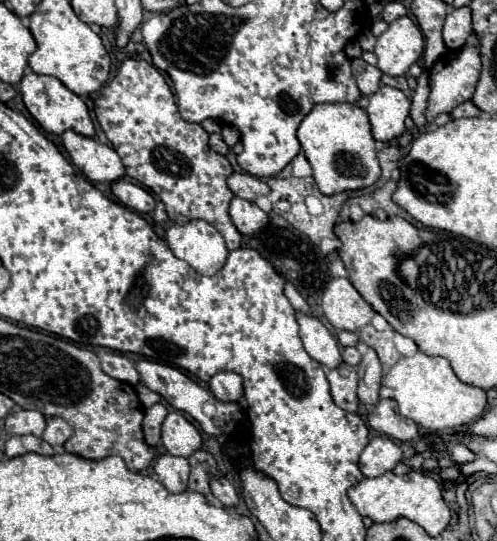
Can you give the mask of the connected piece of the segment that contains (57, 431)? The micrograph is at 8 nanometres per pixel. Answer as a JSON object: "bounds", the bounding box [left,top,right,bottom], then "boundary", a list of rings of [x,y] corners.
{"bounds":[42,417,72,445],"boundary":[[[60,417],[48,419],[48,425],[46,425],[44,435],[42,435],[42,439],[46,443],[50,443],[50,445],[64,445],[70,437],[72,437],[72,427],[64,419],[60,419]]]}

